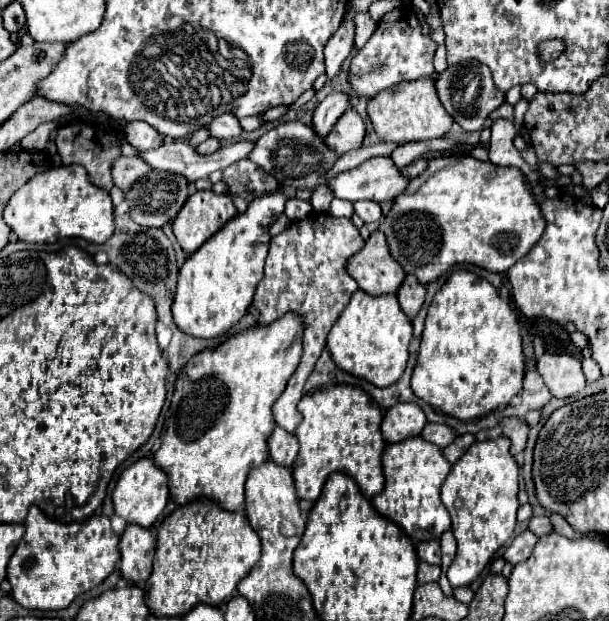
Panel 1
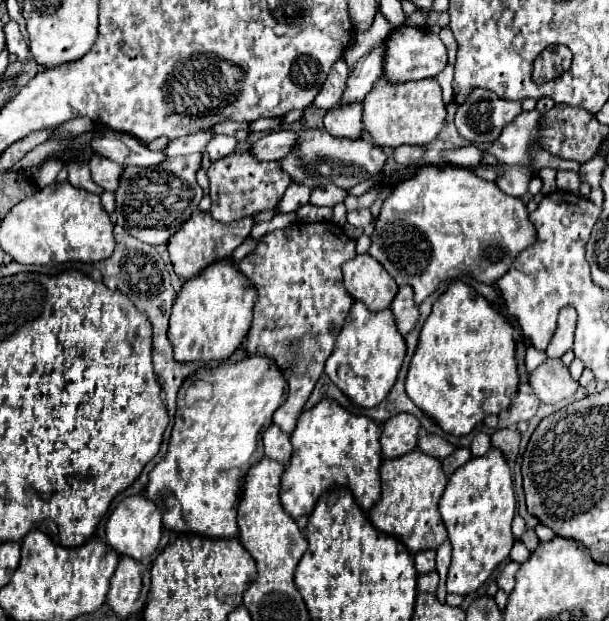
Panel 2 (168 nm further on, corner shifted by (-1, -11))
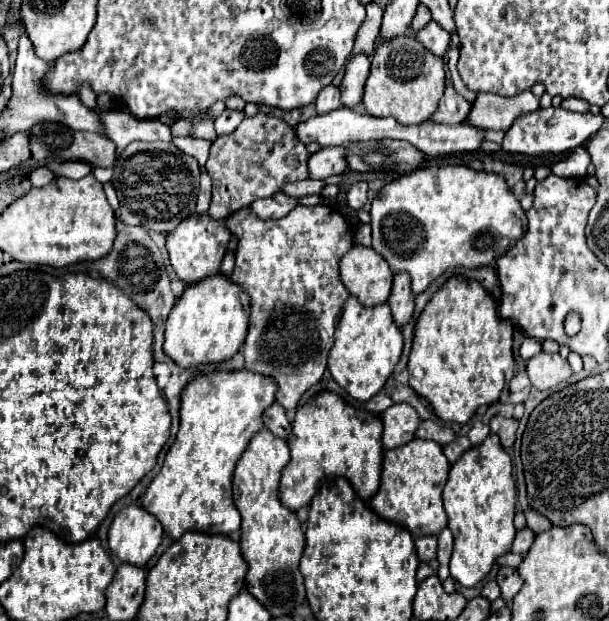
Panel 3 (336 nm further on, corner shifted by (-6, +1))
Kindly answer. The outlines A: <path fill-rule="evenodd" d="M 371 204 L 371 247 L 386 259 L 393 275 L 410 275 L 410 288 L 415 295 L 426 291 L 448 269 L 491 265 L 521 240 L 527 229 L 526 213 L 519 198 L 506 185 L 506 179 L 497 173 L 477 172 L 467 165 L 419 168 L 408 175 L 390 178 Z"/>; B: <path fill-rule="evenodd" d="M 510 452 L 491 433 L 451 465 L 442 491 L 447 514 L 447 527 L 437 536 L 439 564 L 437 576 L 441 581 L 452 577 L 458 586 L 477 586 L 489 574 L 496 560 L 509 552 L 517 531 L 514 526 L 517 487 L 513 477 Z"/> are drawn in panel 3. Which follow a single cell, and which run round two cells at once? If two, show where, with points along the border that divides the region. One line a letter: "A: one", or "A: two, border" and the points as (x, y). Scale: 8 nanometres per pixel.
A: one
B: two, border (447, 527), (452, 534), (452, 548), (448, 563), (451, 575)

